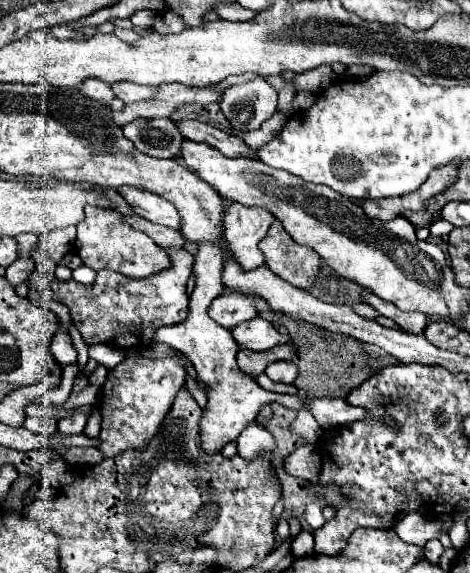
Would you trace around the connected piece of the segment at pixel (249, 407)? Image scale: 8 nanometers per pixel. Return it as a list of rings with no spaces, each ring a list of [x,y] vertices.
[[[204,241],[198,245],[198,253],[194,257],[194,267],[192,275],[196,277],[196,289],[190,295],[190,311],[184,323],[168,325],[168,327],[158,327],[154,331],[154,341],[156,343],[166,343],[178,351],[182,351],[194,365],[198,379],[202,383],[210,383],[210,395],[208,395],[208,407],[204,409],[202,415],[202,447],[206,451],[220,451],[228,441],[236,441],[240,431],[256,419],[258,411],[264,405],[270,403],[282,403],[292,409],[302,407],[302,399],[292,397],[292,395],[278,395],[262,389],[254,379],[246,379],[238,371],[236,365],[236,353],[238,353],[238,343],[234,341],[232,333],[226,327],[220,327],[214,319],[208,315],[210,303],[224,291],[222,283],[222,247],[218,241]]]

